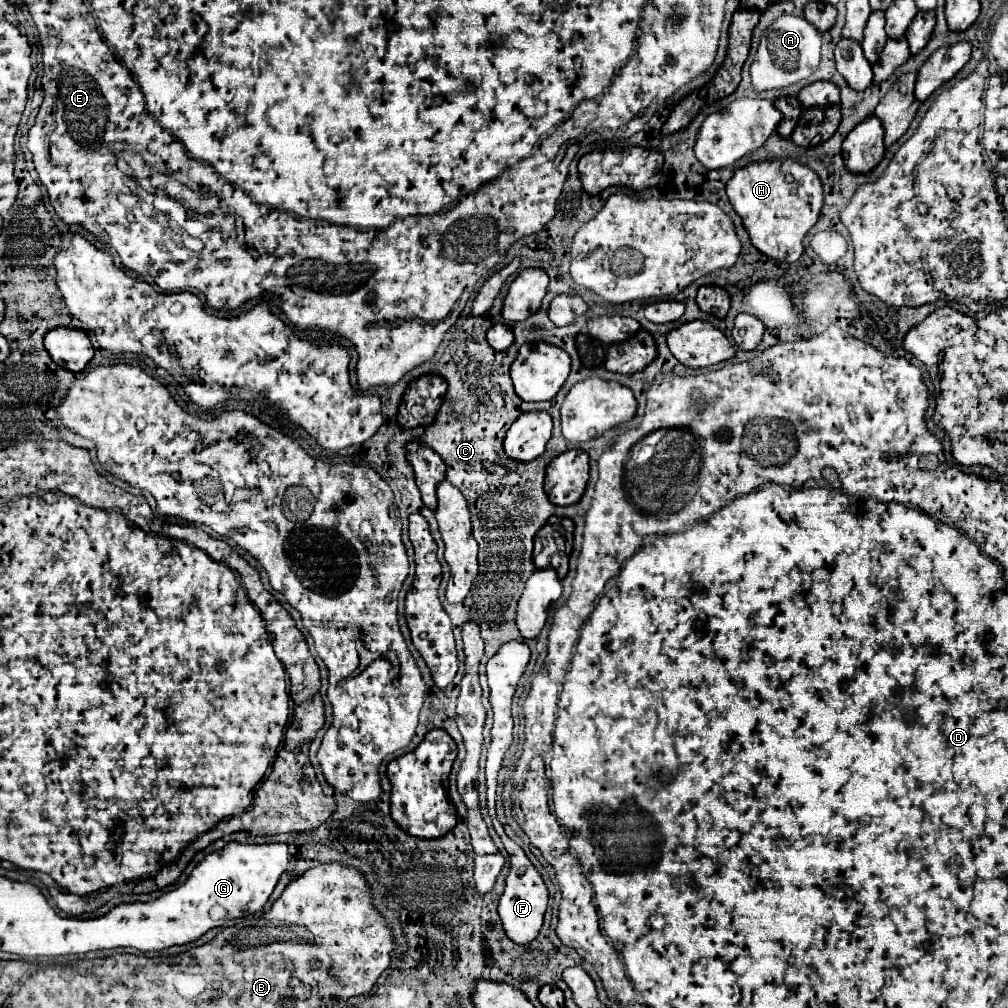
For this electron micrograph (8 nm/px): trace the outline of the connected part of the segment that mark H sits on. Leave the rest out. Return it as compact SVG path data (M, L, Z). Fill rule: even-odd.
M753 161L737 169L727 181L727 197L743 219L751 243L771 259L793 263L803 255L803 237L819 219L823 185L817 173L799 161Z

